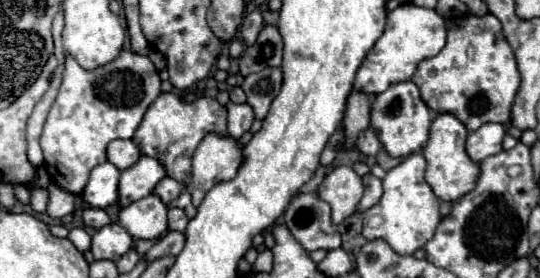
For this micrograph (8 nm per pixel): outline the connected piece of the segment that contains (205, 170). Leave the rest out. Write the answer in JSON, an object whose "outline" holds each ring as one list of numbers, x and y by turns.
{"outline":[[207,134,197,146,193,156,193,204,199,206,205,194,223,180,235,178,239,166,243,164,243,146,231,136]]}

